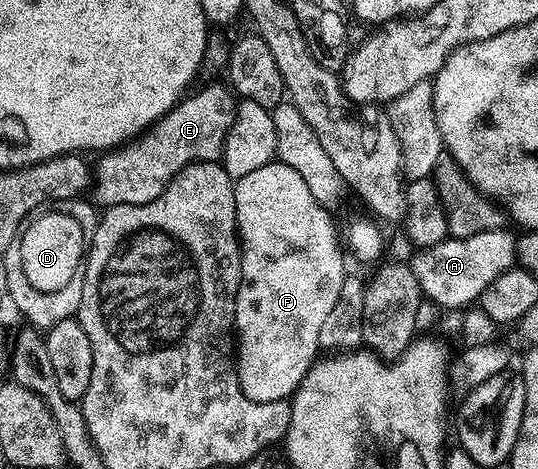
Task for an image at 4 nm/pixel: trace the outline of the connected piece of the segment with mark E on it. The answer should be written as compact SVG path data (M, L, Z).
M226 85L207 86L204 90L188 93L168 114L161 117L147 127L138 138L104 153L99 163L93 166L93 202L96 207L106 208L120 206L121 204L149 204L149 200L157 200L161 192L174 178L179 175L186 166L194 162L219 162L223 156L223 145L227 139L227 133L231 131L231 125L235 119L237 98Z

